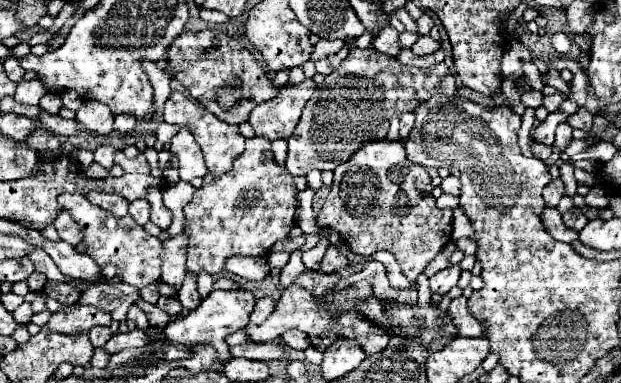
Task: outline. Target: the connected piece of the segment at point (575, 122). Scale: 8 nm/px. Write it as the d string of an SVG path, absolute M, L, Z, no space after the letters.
M584 107L578 113L568 117L568 125L572 129L582 129L582 131L590 131L592 129L592 121L594 121L594 115L588 113Z

